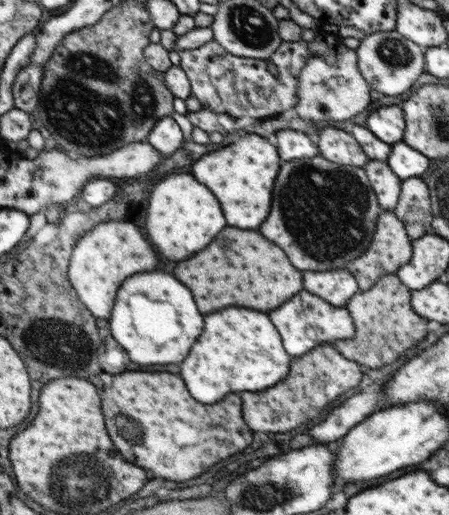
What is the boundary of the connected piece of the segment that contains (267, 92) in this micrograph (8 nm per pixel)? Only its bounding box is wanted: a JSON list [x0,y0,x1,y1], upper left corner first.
[178,40,310,118]

